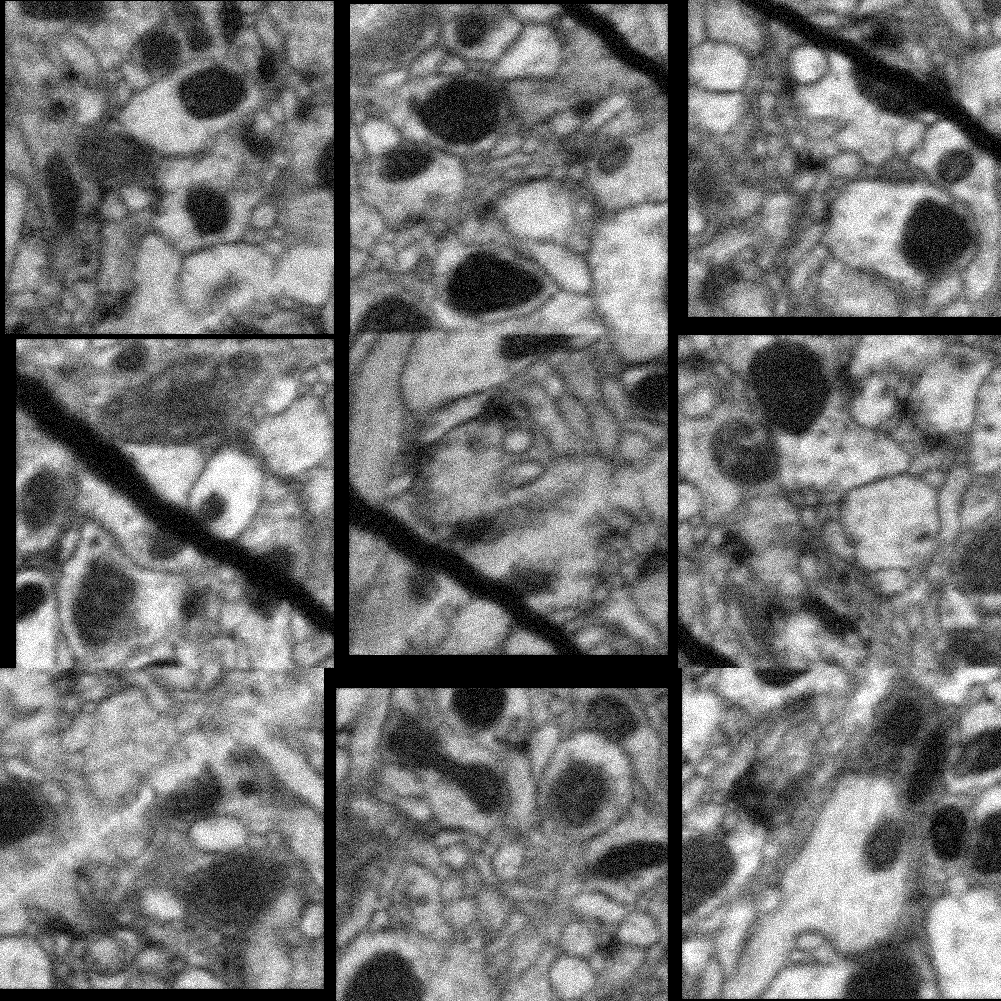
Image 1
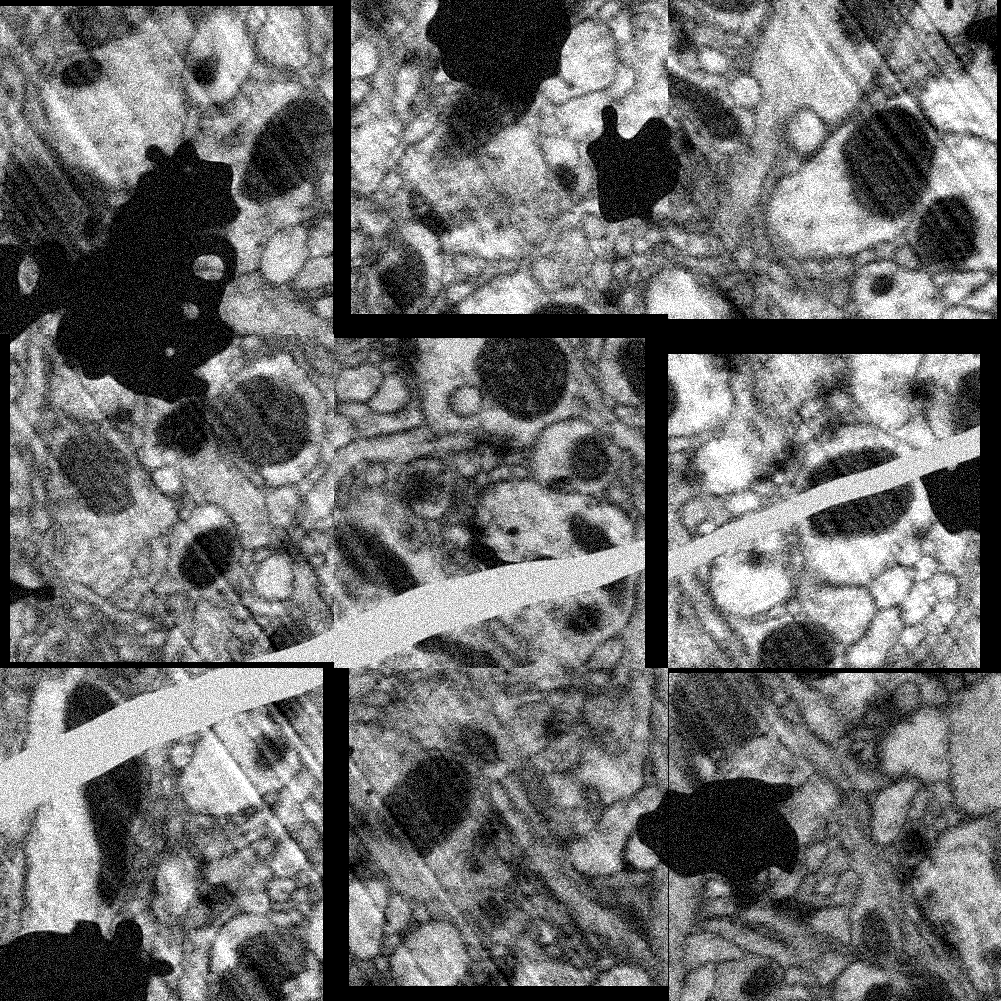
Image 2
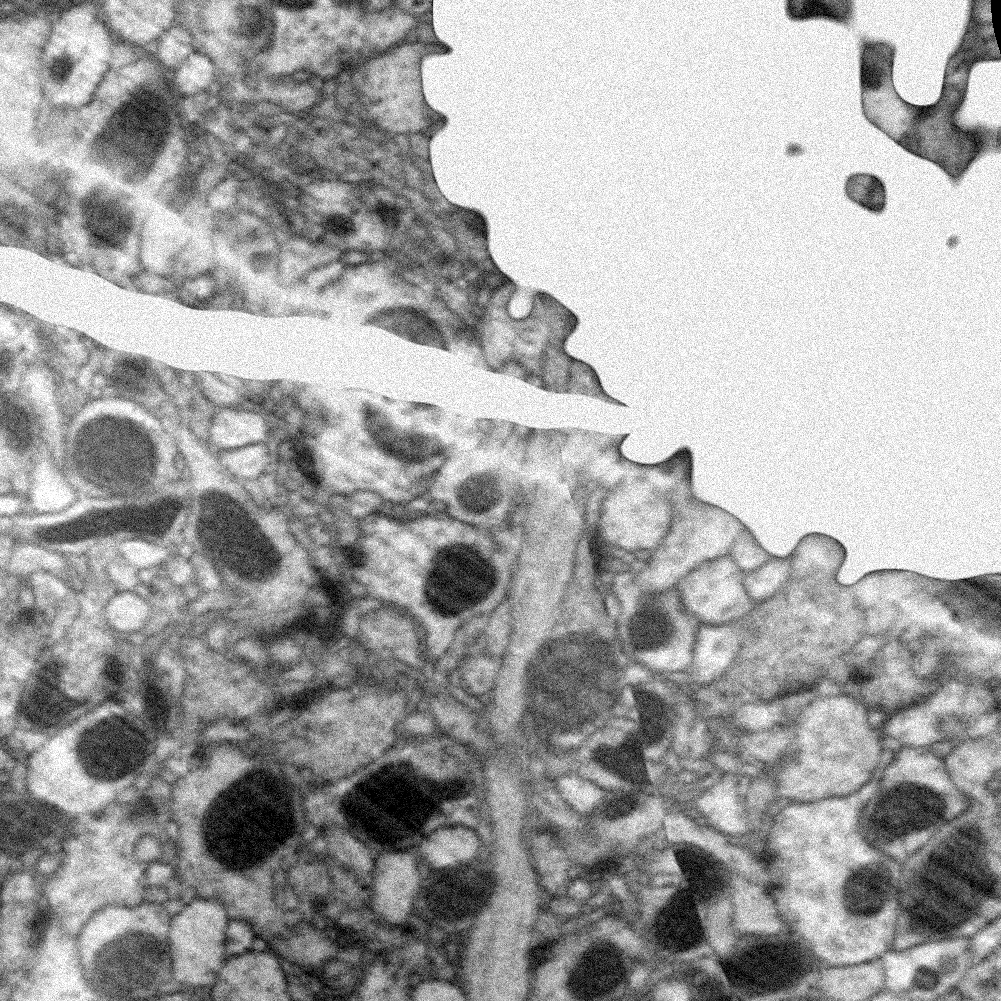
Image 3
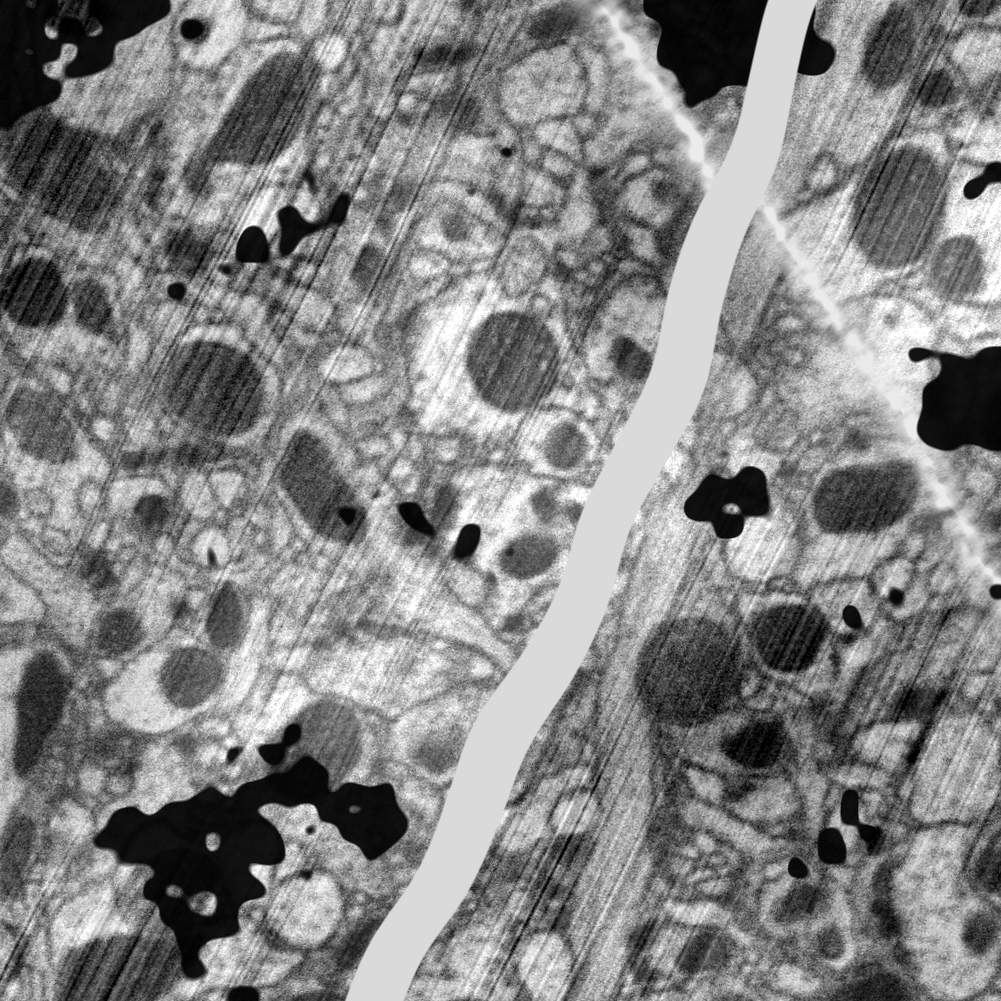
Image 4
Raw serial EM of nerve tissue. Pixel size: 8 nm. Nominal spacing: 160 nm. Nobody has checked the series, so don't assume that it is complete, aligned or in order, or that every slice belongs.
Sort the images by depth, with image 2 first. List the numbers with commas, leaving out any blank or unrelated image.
2, 4, 3, 1

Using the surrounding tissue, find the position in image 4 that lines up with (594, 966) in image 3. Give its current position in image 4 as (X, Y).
(698, 948)

